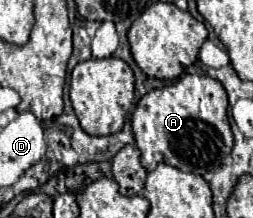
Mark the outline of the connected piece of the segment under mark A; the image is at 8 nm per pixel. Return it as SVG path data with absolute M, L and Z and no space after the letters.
M185 73L173 85L153 89L141 97L133 111L131 125L145 171L153 171L159 163L167 163L193 175L205 175L227 163L233 147L227 105L223 85L209 75L197 73Z

